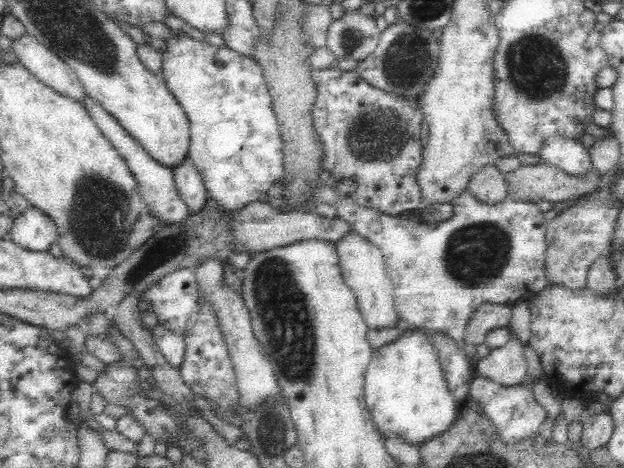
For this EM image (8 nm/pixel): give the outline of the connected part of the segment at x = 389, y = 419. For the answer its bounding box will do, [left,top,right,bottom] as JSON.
[364,329,459,445]

